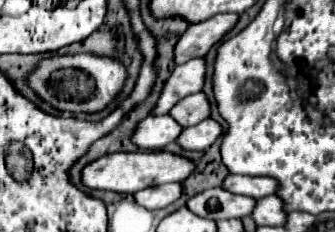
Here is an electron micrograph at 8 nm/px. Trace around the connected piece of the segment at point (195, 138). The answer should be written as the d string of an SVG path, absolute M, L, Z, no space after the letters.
M204 119L198 125L192 125L182 131L178 143L188 151L206 151L222 135L222 125L214 119Z

